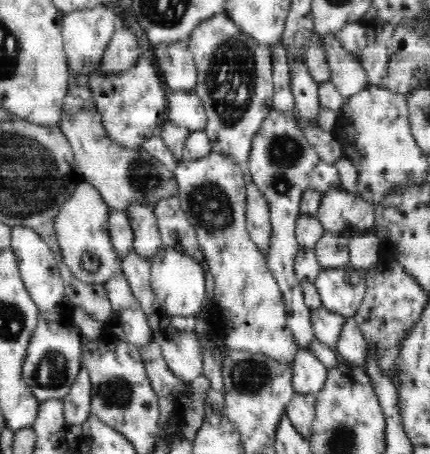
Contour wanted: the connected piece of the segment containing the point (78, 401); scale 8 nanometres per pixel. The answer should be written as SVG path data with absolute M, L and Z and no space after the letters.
M82 368L74 383L71 385L69 394L63 398L64 403L64 428L73 425L82 425L89 419L92 383L86 369Z

